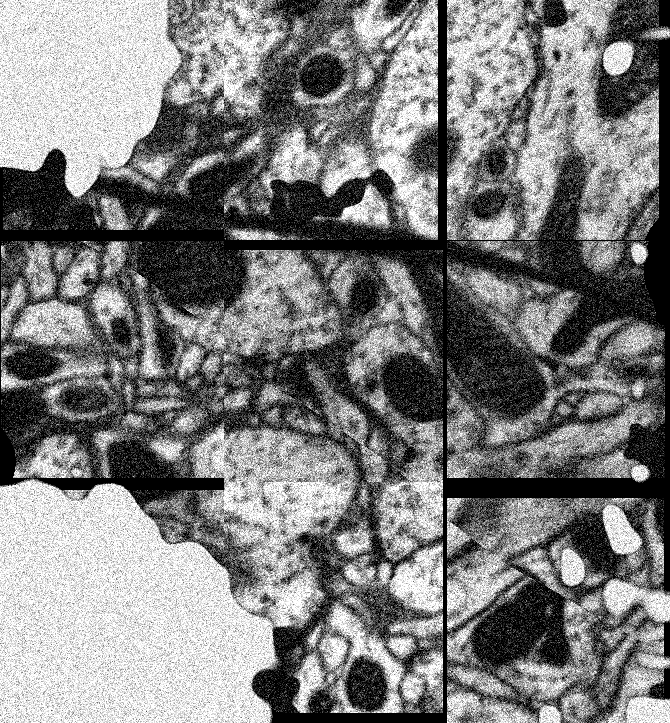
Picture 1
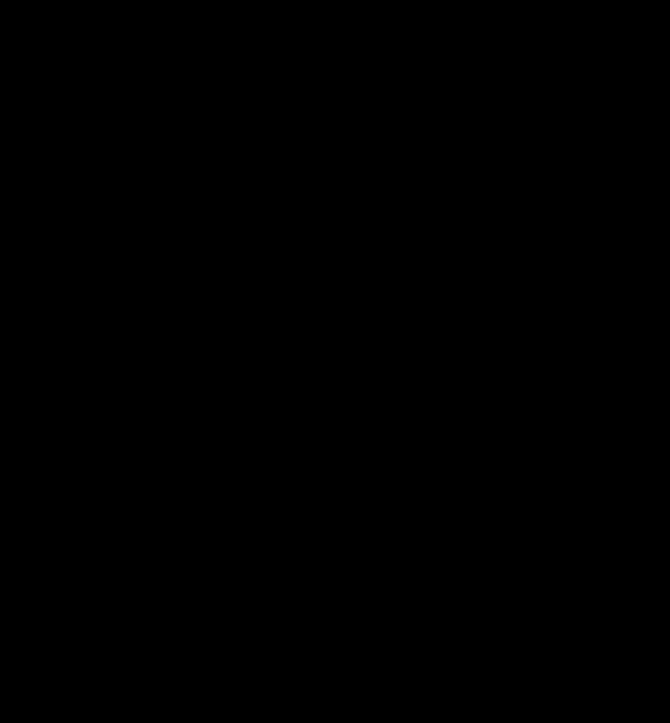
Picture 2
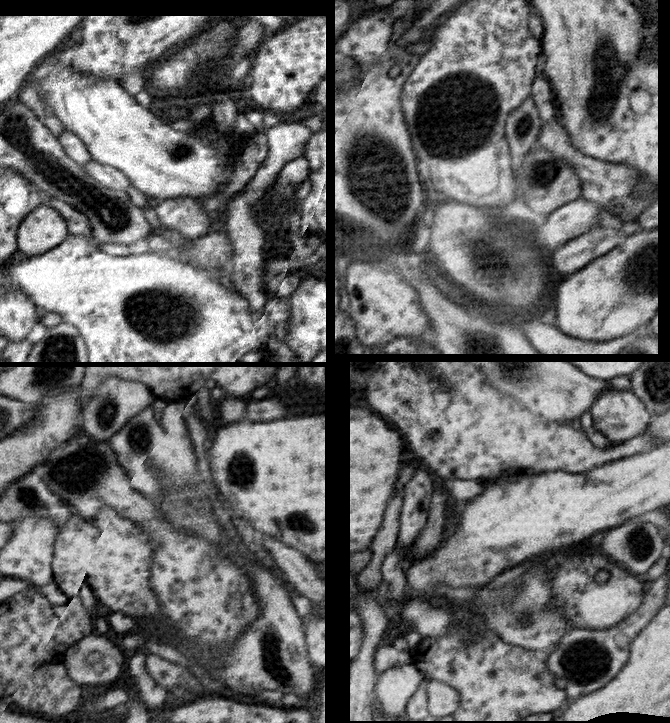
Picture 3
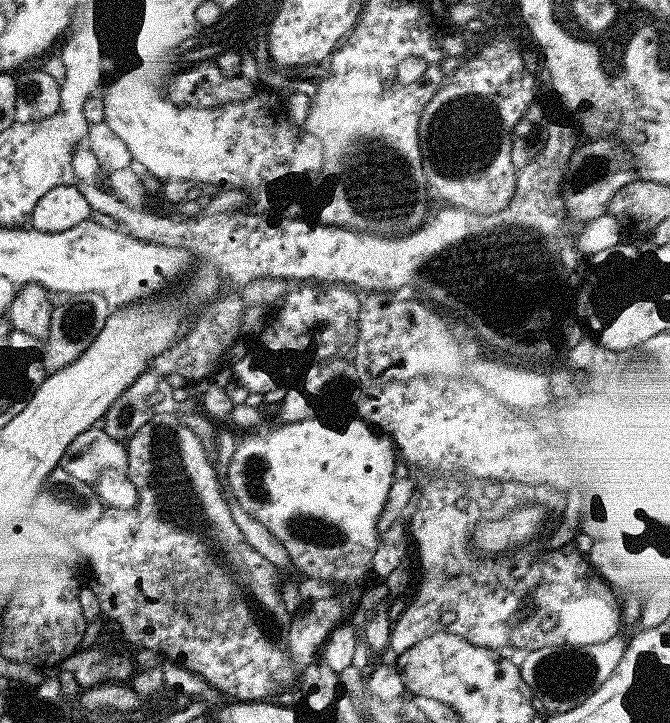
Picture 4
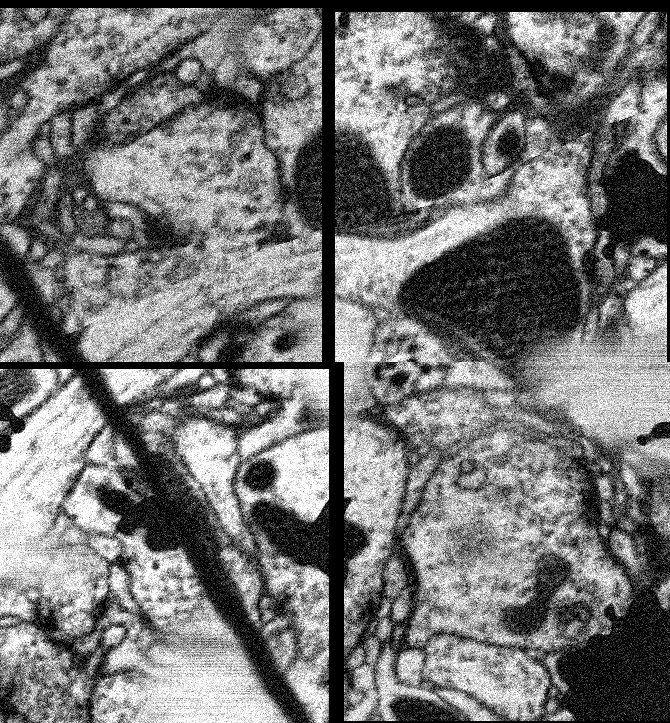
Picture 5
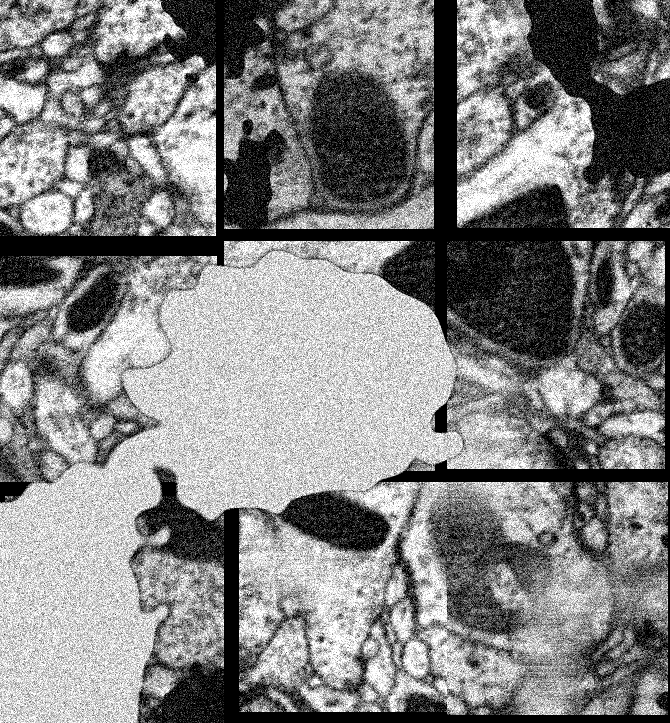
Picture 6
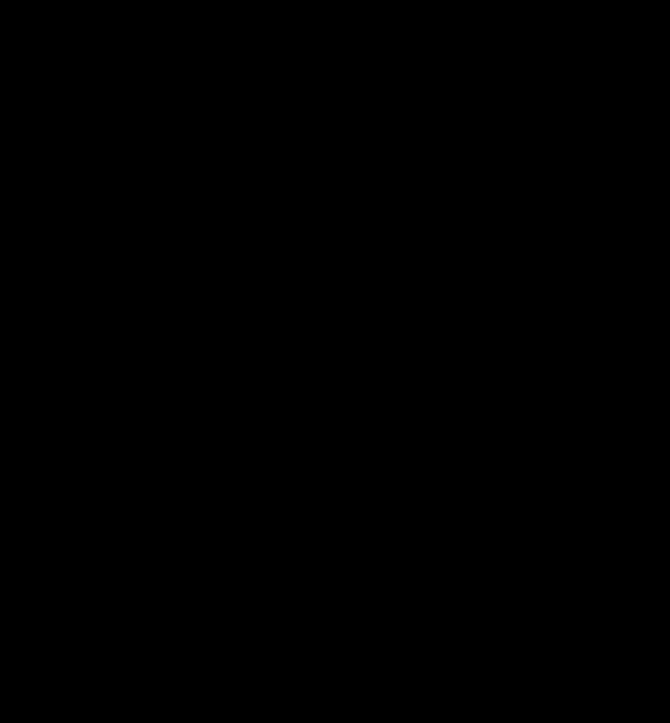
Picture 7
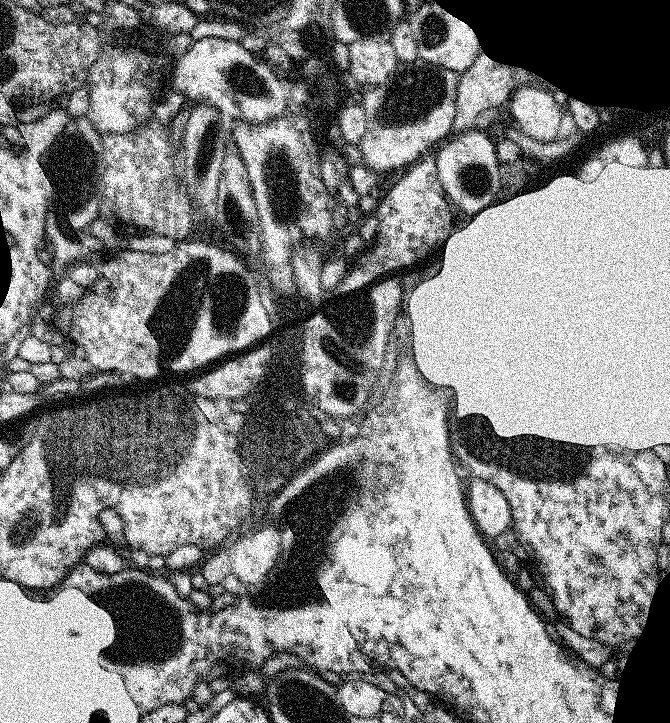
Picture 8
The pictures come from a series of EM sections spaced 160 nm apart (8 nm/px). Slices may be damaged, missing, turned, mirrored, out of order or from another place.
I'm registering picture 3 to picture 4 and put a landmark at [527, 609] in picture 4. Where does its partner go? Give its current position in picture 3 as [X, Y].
[547, 595]

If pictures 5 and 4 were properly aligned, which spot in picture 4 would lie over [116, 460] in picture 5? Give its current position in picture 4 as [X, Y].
[87, 473]

